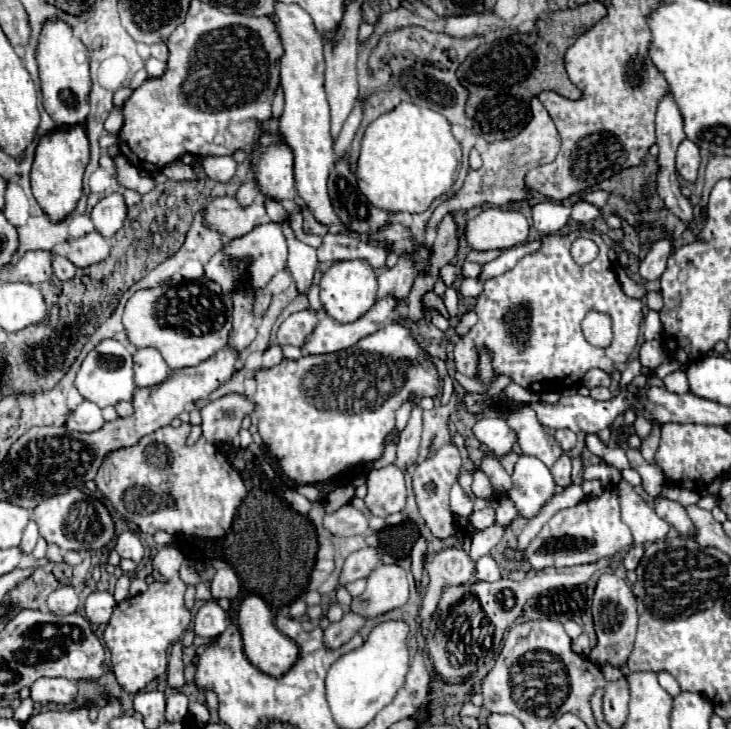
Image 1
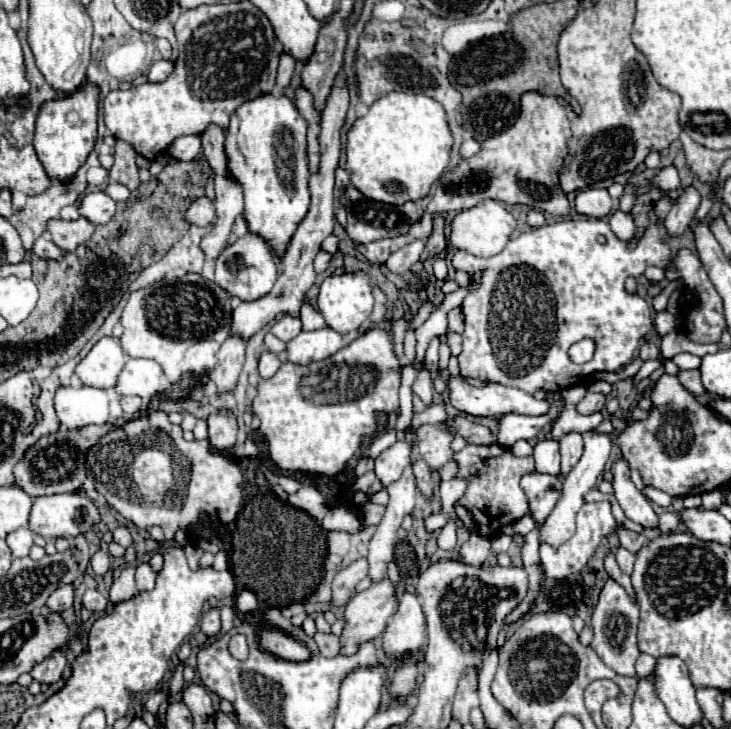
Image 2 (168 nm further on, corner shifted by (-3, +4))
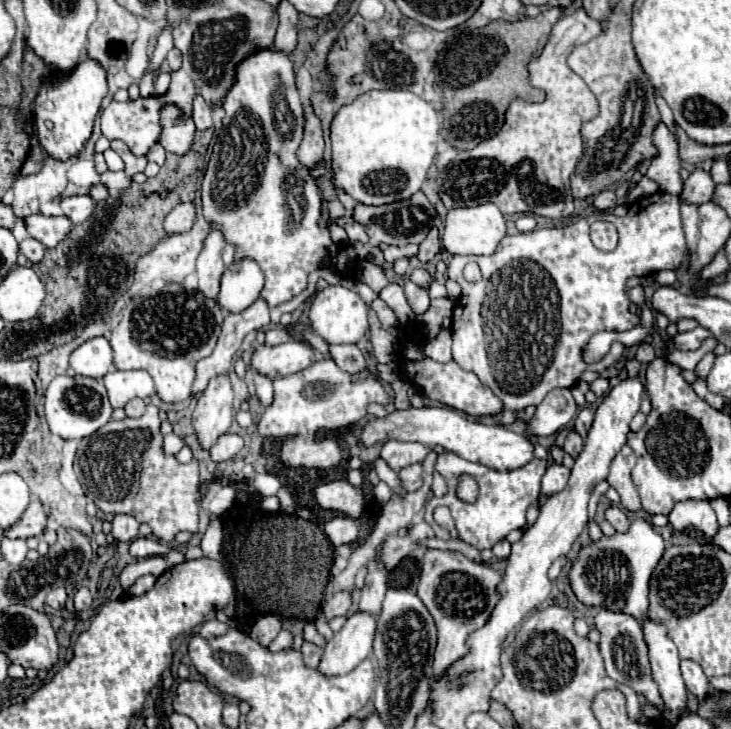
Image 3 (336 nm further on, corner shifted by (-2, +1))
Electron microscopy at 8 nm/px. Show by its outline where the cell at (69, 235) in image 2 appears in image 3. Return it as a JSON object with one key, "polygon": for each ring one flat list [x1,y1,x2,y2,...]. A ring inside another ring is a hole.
{"polygon":[[30,215,24,219,26,231,30,237,38,239,44,247,54,247,66,237,66,233,72,229,72,221,66,221,66,217,46,217,46,215]]}

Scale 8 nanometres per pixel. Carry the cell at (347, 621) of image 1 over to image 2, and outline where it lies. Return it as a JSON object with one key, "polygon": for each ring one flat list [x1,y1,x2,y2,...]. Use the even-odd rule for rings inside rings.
{"polygon":[[317,632,313,638,315,638,315,642,317,642,317,646,319,646,323,656,333,658,333,656,337,656,341,652,341,636,335,636,331,632,329,634]]}

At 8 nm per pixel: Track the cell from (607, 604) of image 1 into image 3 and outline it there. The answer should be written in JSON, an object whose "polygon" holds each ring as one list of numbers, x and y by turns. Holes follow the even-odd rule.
{"polygon":[[600,609,596,619,594,619,596,629,602,633,600,637,600,649,602,649,602,657,604,657,604,665,606,665,606,673,622,683,632,687,638,695,644,695,648,703,656,705,658,709,664,709,664,701,660,697,658,685,652,679,652,671,650,671,650,661,648,661,648,647,644,643,642,637,642,629,638,625,638,621,626,613,610,613,608,609]]}

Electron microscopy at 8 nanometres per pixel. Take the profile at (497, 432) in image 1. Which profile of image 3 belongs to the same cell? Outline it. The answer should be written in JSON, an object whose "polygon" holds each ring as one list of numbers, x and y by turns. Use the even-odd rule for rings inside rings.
{"polygon":[[552,389,544,401,536,407,536,415,528,421,532,435,554,435,574,421,578,405,570,389]]}

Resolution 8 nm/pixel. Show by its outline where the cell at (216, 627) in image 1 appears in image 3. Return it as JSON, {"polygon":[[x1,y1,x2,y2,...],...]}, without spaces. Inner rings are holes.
{"polygon":[[210,619,206,623,202,623,200,627,200,635,204,639,212,639,212,637,218,637,218,635,224,635,228,631,228,625,226,623,220,623,218,619]]}

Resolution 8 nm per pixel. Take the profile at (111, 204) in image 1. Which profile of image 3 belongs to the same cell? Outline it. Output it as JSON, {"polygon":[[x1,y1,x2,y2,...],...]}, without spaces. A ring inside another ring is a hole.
{"polygon":[[82,195,82,197,64,197,60,201,60,207,64,211,64,215,74,223,82,223,86,221,86,217,90,217,90,213,94,211,94,199,90,195]]}

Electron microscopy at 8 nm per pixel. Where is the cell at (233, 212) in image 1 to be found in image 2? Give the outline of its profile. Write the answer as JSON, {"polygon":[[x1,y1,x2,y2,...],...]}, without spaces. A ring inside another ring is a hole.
{"polygon":[[207,196,203,198,197,198,191,208,187,210,185,218,191,222,191,224,197,224,197,226,213,226,217,222,215,218,215,202,209,200]]}

